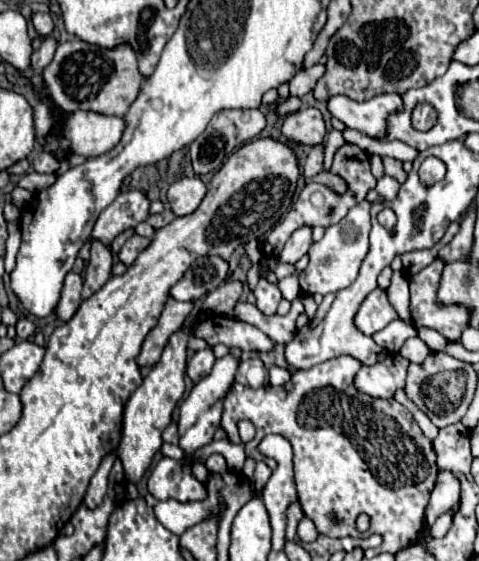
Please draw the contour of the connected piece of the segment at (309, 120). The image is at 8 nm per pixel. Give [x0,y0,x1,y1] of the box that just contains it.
[281,107,327,147]

